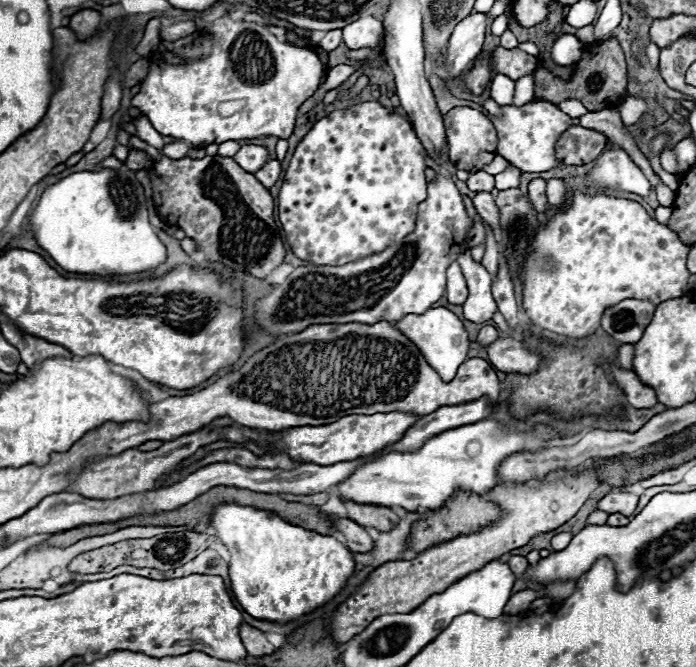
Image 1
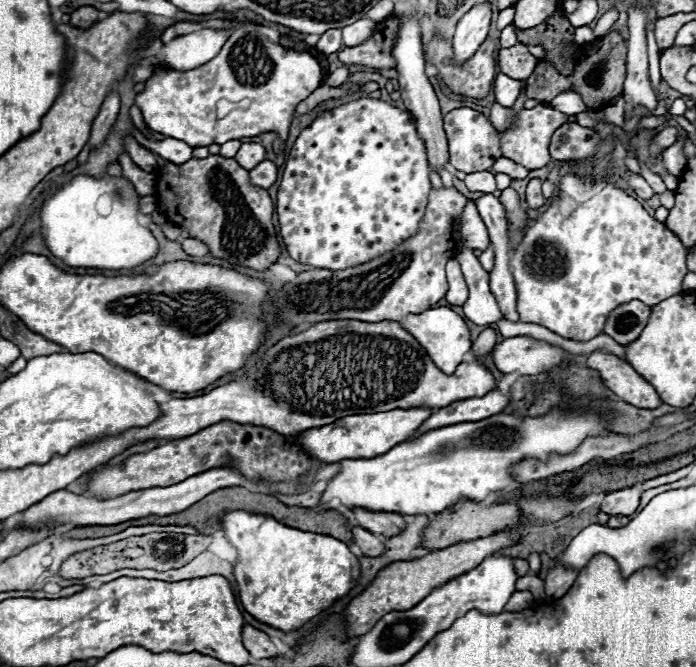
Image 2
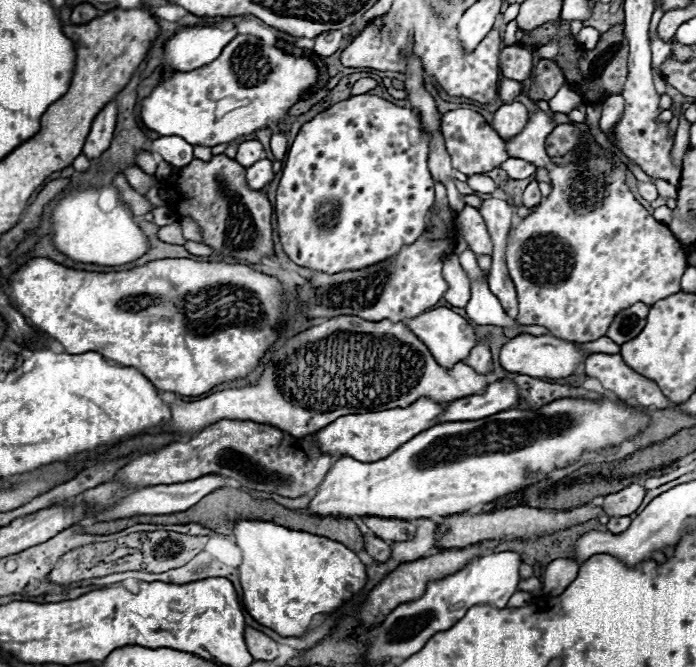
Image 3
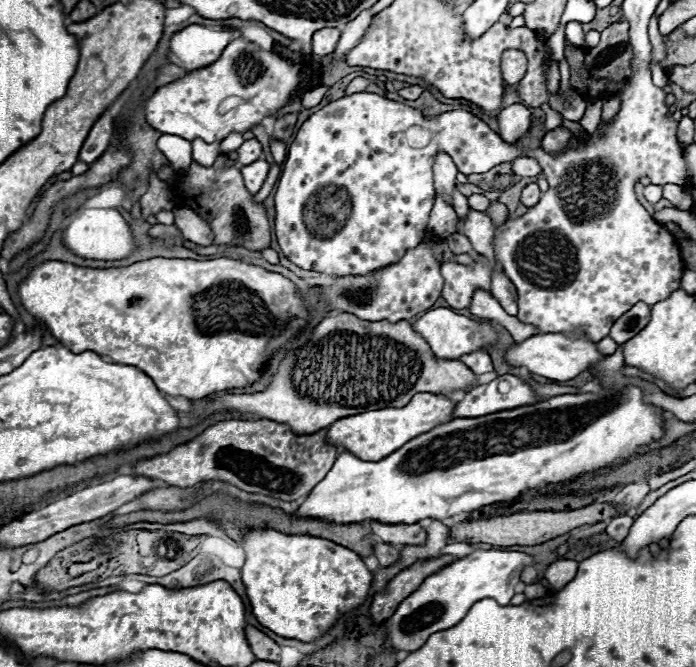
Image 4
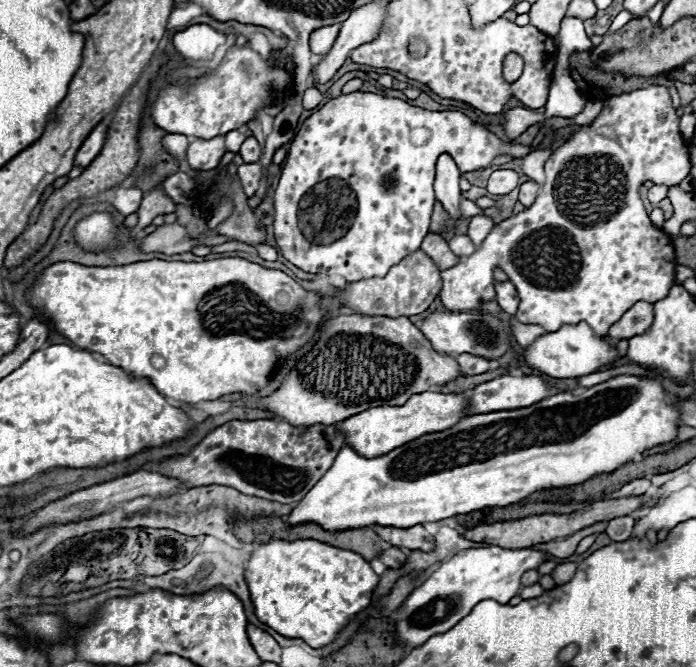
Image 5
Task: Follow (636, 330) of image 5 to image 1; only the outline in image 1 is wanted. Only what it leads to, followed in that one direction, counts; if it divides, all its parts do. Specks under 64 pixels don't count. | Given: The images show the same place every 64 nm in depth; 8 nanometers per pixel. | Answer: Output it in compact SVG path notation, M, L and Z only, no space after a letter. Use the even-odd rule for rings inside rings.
M628 298L606 308L600 324L602 330L620 344L636 344L650 324L654 310L656 304L650 300Z

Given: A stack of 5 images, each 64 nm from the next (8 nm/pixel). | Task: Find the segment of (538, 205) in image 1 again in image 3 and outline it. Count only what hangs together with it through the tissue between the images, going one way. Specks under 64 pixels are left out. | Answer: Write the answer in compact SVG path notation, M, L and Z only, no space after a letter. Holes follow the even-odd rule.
M530 182L528 188L524 190L524 196L522 196L522 202L526 208L532 208L532 206L538 206L542 202L542 196L540 196L540 190L538 190L538 182Z

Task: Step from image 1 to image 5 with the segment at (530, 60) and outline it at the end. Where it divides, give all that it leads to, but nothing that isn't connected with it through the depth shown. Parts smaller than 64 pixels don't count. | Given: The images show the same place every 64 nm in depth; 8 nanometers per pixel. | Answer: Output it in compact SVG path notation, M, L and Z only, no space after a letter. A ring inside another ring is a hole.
M510 52L510 54L504 58L504 78L506 78L508 82L516 82L516 80L520 78L522 70L524 70L524 60L522 60L518 54Z

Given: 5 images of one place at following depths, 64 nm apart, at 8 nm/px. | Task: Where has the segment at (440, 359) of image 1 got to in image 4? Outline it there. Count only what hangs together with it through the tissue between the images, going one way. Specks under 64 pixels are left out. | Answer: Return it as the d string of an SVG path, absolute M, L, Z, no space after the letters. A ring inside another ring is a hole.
M432 308L424 312L418 320L410 320L410 324L430 344L434 356L442 360L458 360L460 356L470 354L474 350L486 350L498 338L496 330L492 328L492 322L474 320L474 318L452 312L450 308Z

